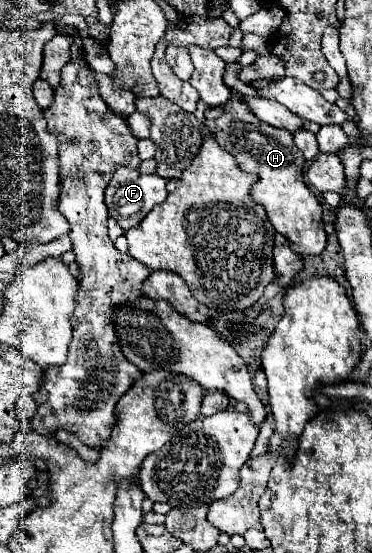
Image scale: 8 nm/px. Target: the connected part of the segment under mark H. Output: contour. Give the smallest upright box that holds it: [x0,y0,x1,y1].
[206,95,326,257]

